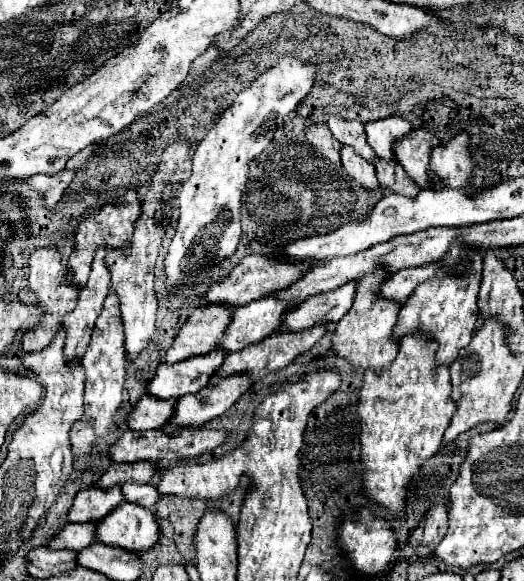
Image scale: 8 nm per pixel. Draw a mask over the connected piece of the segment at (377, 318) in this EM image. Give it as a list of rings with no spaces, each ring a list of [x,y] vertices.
[[[370,273],[362,277],[356,287],[356,299],[352,309],[334,325],[332,333],[332,347],[330,351],[350,363],[352,371],[364,373],[366,369],[384,369],[396,357],[398,343],[392,341],[392,329],[396,325],[396,317],[400,307],[392,305],[392,301],[376,301],[376,285],[380,285],[380,277],[388,273]]]

